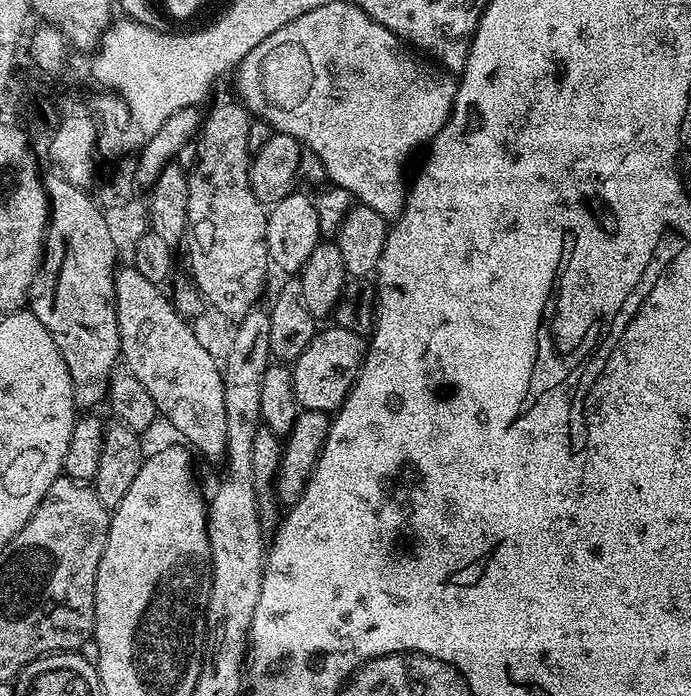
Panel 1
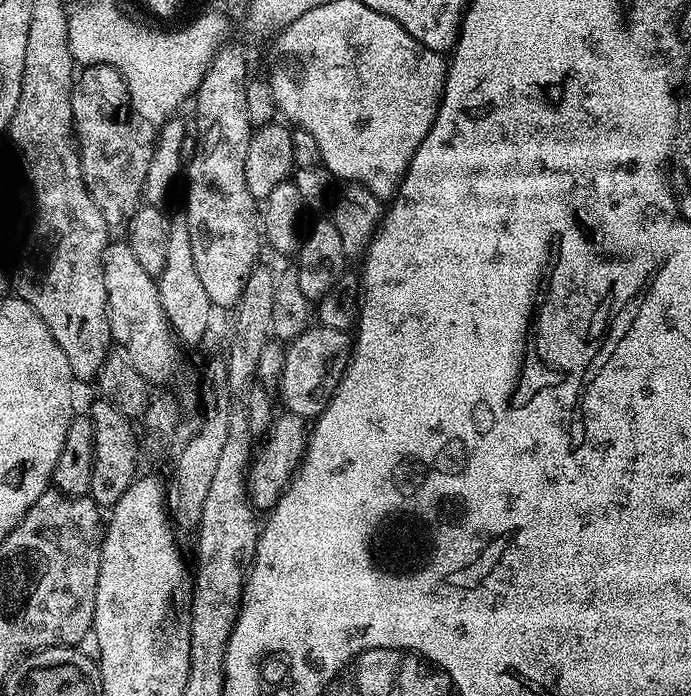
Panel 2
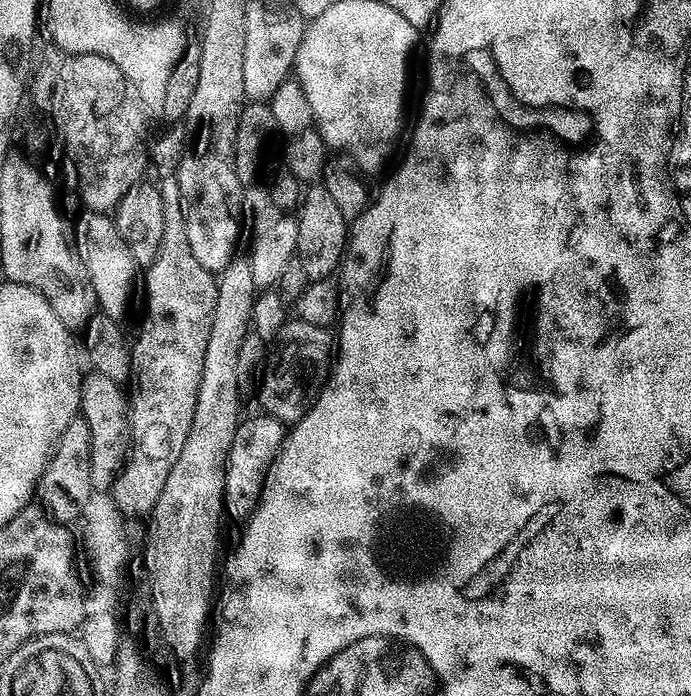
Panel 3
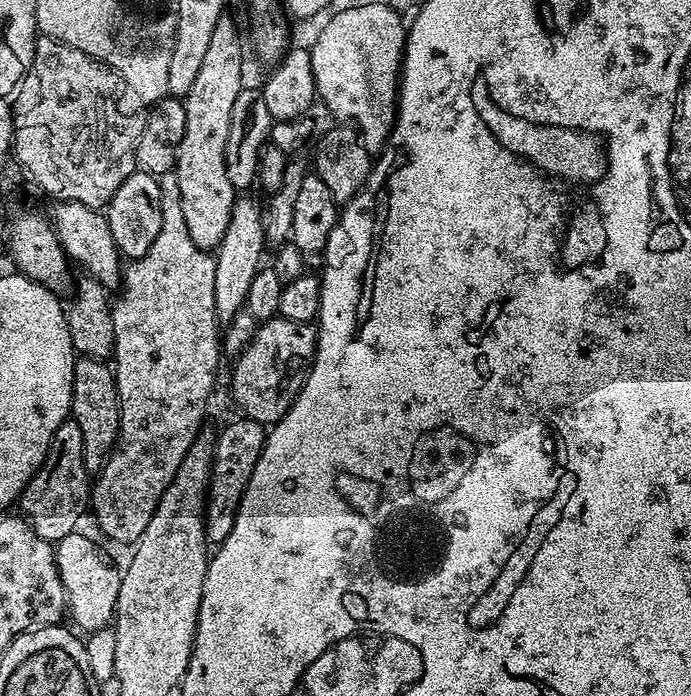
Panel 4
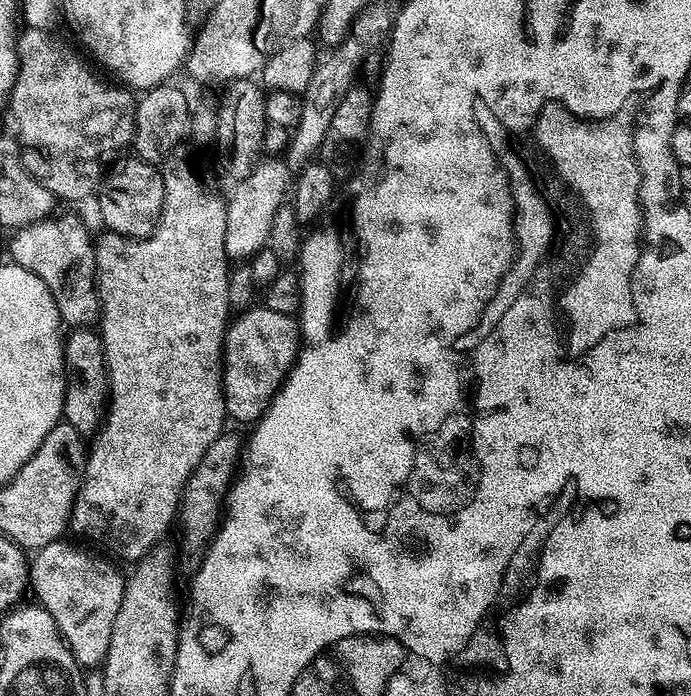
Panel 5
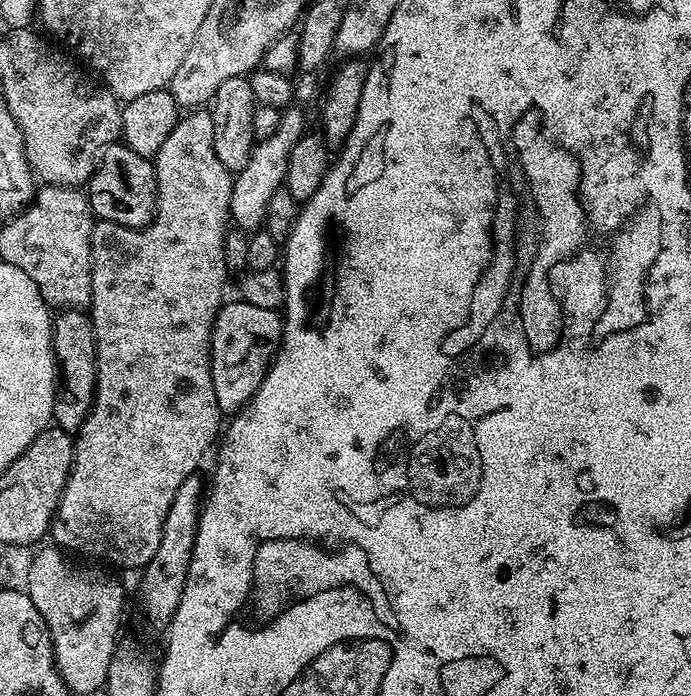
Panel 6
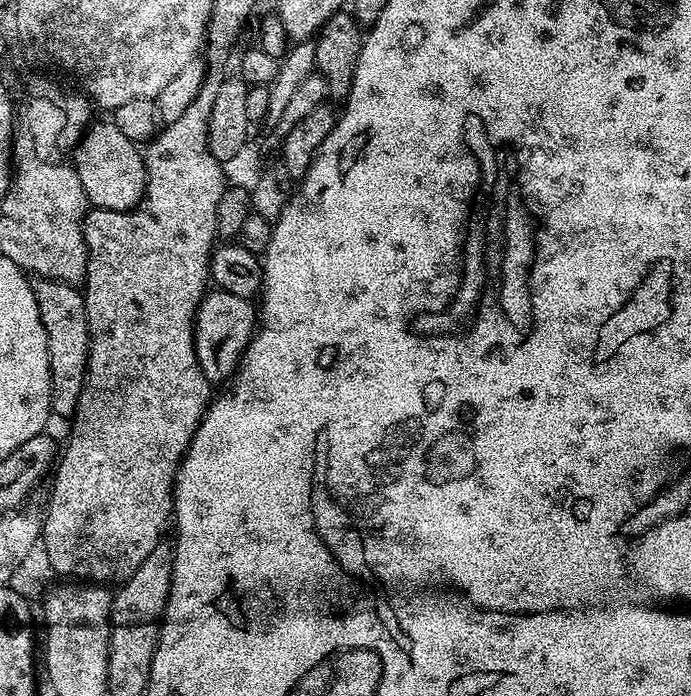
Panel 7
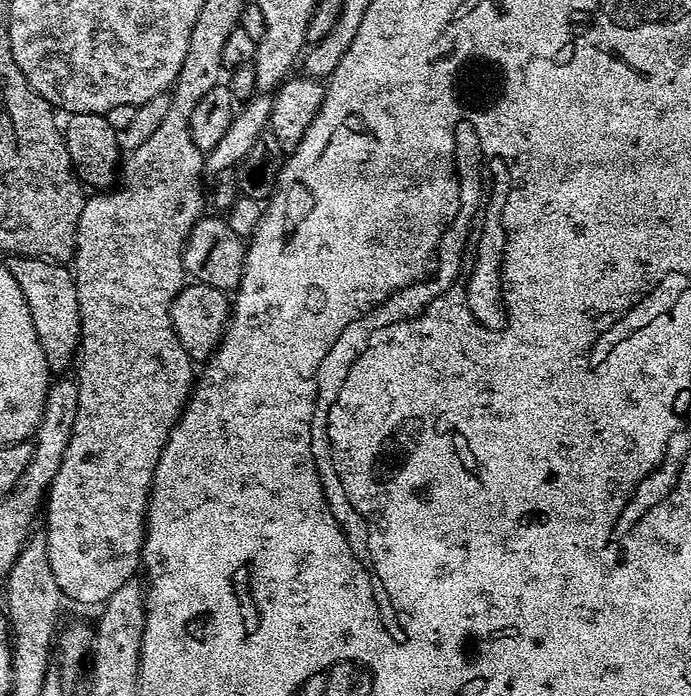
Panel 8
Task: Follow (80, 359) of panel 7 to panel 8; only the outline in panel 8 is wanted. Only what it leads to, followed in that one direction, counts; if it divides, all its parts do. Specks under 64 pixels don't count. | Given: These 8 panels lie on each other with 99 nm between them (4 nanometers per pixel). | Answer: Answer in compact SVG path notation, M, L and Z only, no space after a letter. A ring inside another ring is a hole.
M8 256L6 263L10 274L14 274L14 282L22 286L26 306L30 306L34 334L38 334L49 369L56 374L67 373L80 350L80 311L73 269L54 260L44 260L41 256Z

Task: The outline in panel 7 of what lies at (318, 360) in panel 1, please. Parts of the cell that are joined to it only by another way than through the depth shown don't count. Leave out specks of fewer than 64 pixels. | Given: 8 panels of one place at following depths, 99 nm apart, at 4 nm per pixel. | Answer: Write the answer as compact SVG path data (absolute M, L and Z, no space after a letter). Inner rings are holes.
M219 290L204 293L196 311L196 357L202 366L202 374L206 374L213 385L219 386L223 380L228 382L235 377L240 360L255 336L257 327L258 308L252 300Z

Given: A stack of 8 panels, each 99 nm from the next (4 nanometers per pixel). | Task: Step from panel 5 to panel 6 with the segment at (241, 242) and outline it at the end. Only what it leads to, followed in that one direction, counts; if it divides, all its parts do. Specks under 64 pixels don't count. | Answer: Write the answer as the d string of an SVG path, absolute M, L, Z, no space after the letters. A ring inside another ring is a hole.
M289 106L280 114L278 130L270 138L262 138L252 145L250 162L242 171L235 173L232 181L232 197L230 198L230 220L237 228L256 230L263 225L266 218L266 208L270 206L270 198L274 198L277 190L284 187L286 166L290 162L290 150L306 134L304 128L304 112L297 106Z

